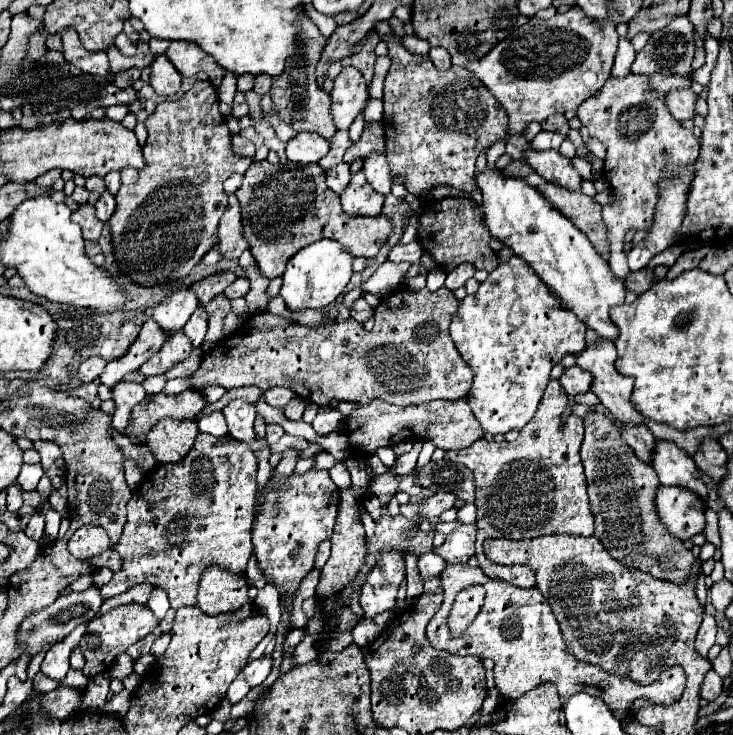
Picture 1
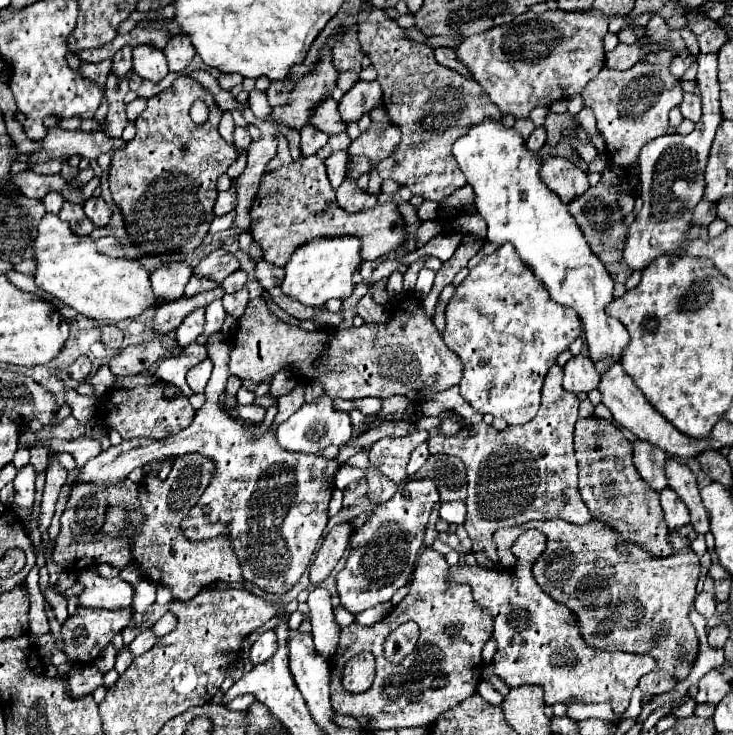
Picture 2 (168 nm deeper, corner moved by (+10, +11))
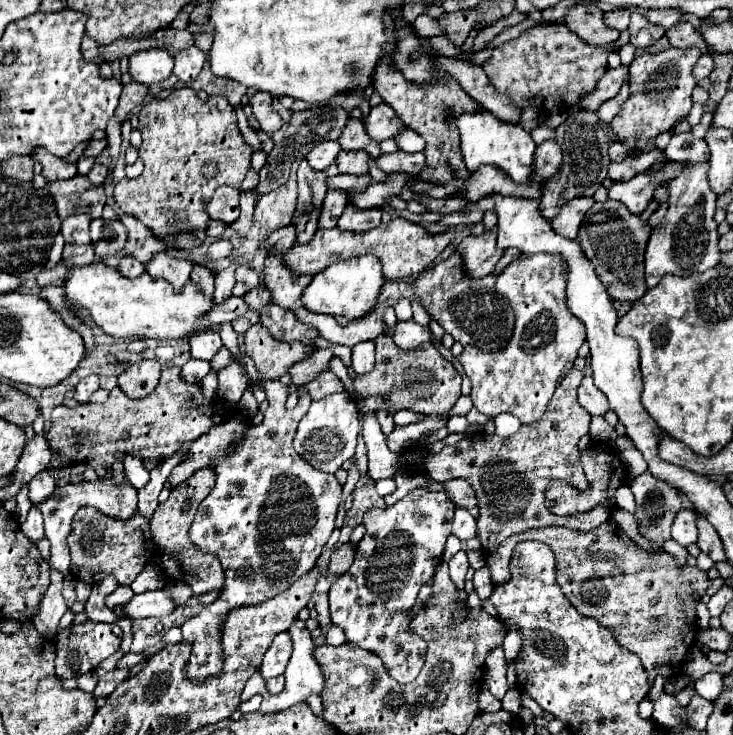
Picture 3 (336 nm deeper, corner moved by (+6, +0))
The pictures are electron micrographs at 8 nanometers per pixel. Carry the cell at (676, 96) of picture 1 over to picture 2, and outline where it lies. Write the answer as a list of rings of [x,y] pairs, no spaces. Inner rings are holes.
[[[685,93],[685,99],[679,107],[681,107],[681,113],[685,119],[691,119],[693,123],[697,123],[701,119],[701,97],[699,95]]]

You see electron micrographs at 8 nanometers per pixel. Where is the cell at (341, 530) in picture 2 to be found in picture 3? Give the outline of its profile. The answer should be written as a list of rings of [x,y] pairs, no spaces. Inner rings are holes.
[[[351,542],[337,546],[329,558],[329,572],[337,576],[345,574],[353,564],[353,556],[355,556],[355,546]]]

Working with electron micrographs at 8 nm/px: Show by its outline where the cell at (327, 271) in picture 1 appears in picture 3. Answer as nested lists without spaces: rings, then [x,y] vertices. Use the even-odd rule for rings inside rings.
[[[367,254],[367,256],[353,258],[353,260],[331,264],[329,268],[325,268],[325,272],[317,272],[311,284],[301,294],[301,302],[309,312],[345,316],[347,320],[355,320],[355,318],[365,316],[373,308],[383,282],[385,278],[383,278],[379,260]]]

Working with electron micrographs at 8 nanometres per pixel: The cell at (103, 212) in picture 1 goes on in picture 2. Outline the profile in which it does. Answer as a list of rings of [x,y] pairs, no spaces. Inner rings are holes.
[[[101,197],[87,199],[83,207],[85,207],[85,215],[93,221],[95,227],[105,227],[109,223],[111,215],[113,215],[111,209],[109,209],[109,205]]]

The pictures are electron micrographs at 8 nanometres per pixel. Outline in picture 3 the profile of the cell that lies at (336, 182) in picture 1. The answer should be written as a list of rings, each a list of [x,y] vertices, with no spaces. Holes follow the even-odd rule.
[[[329,188],[325,194],[325,200],[323,200],[323,208],[321,208],[319,228],[335,226],[343,208],[345,208],[345,192],[339,188]]]

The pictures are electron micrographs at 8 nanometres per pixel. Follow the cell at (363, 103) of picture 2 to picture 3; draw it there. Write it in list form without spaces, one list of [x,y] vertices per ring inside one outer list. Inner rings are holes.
[[[385,102],[373,106],[371,112],[367,116],[363,116],[363,124],[365,124],[365,130],[369,132],[369,136],[377,142],[385,140],[385,138],[393,138],[403,126],[403,122],[395,116],[393,108]]]

